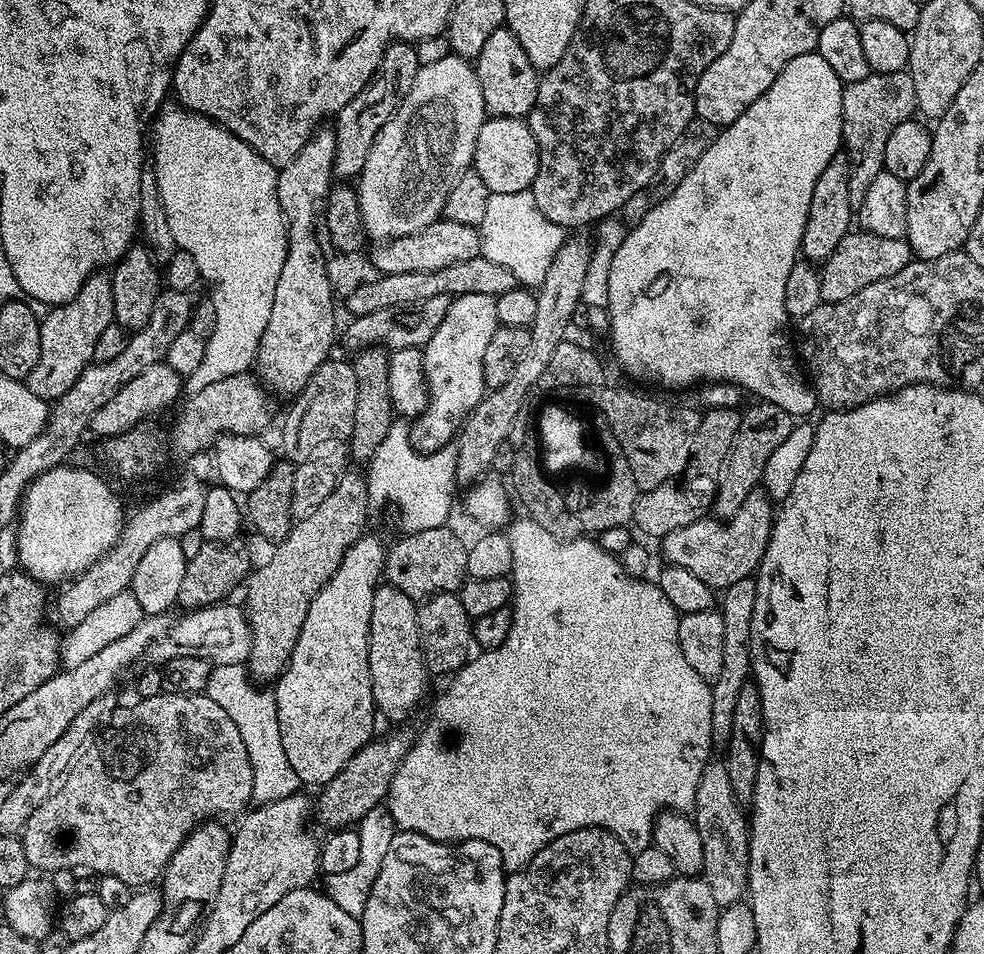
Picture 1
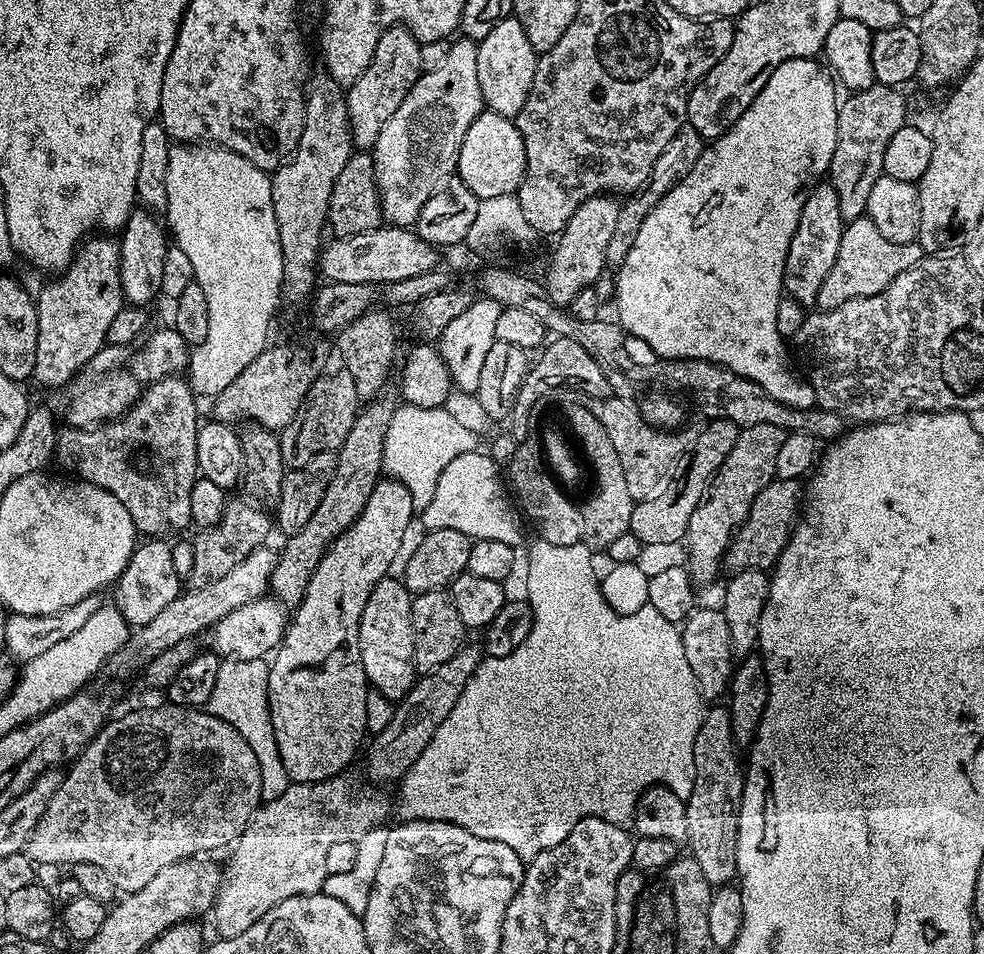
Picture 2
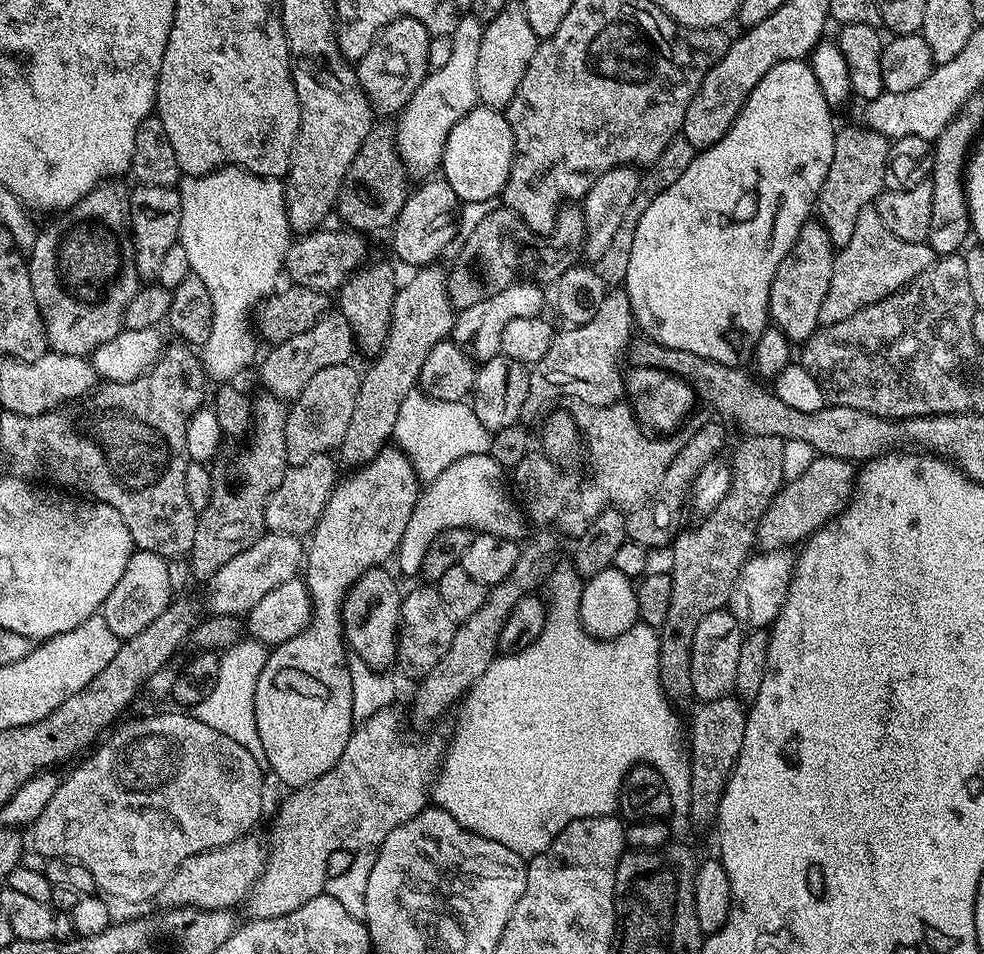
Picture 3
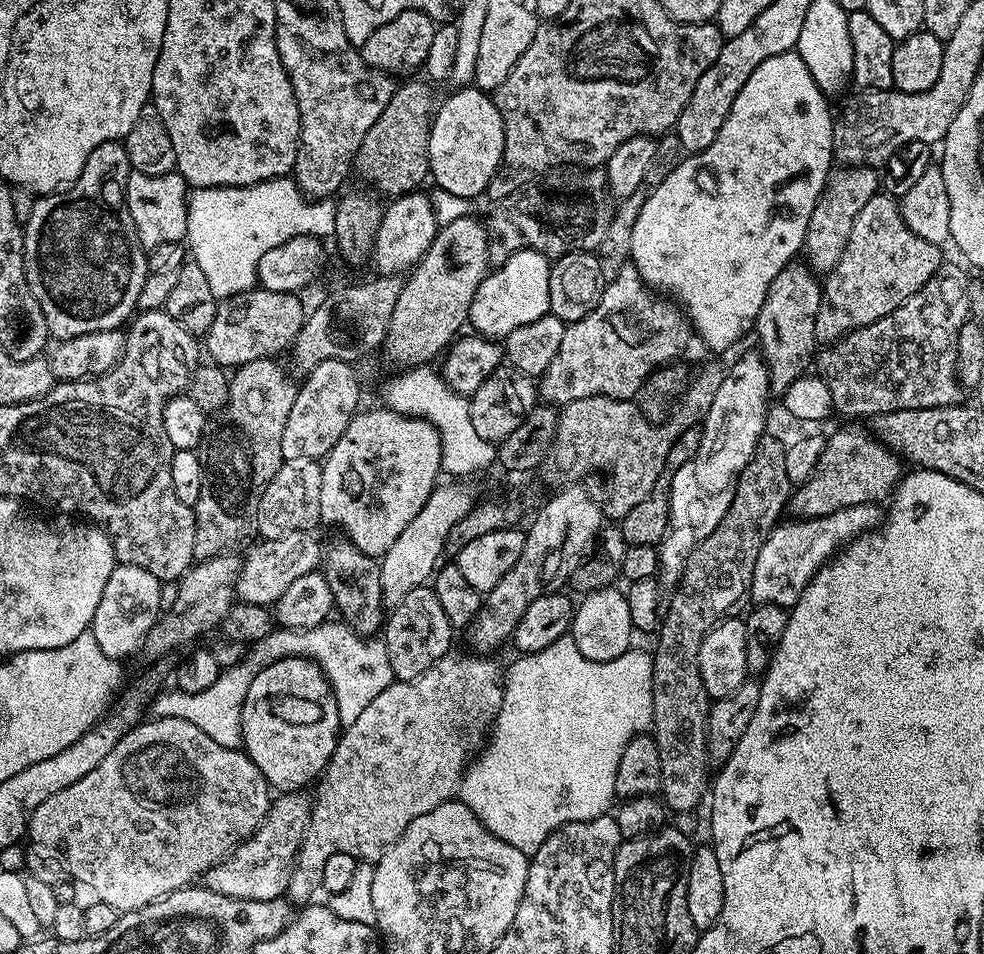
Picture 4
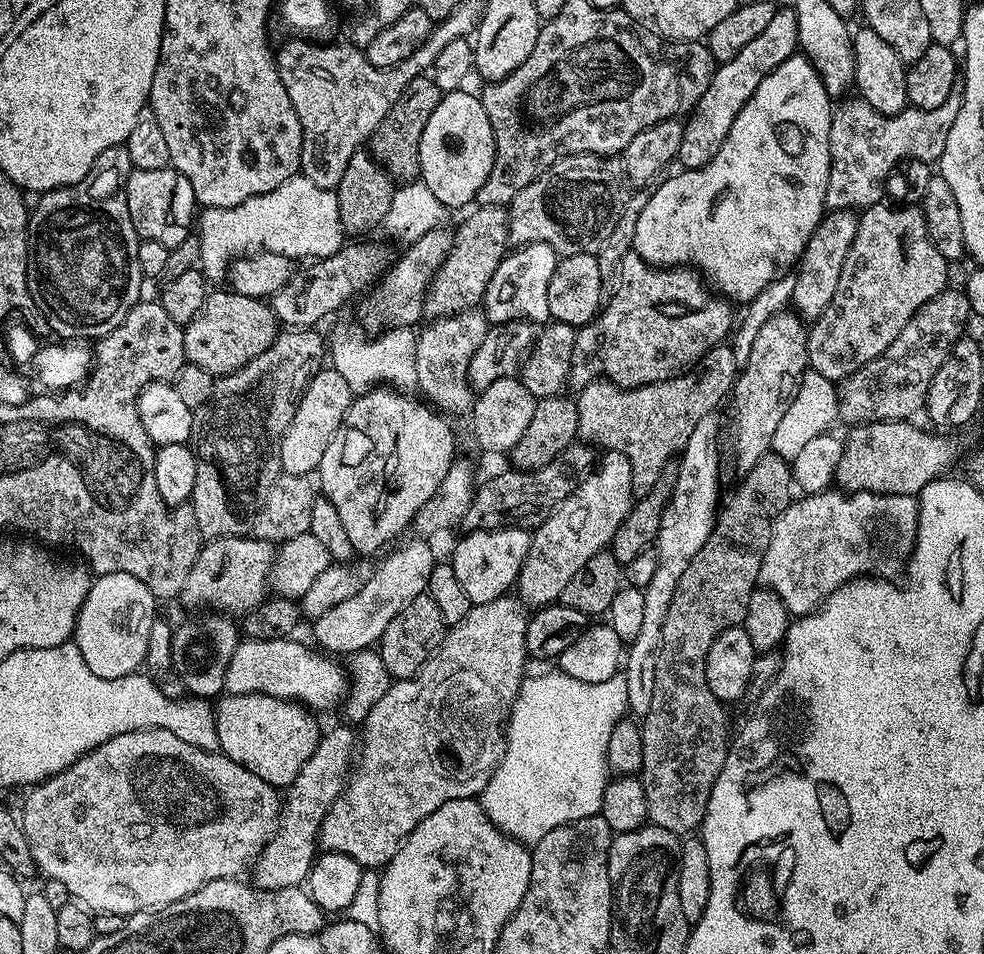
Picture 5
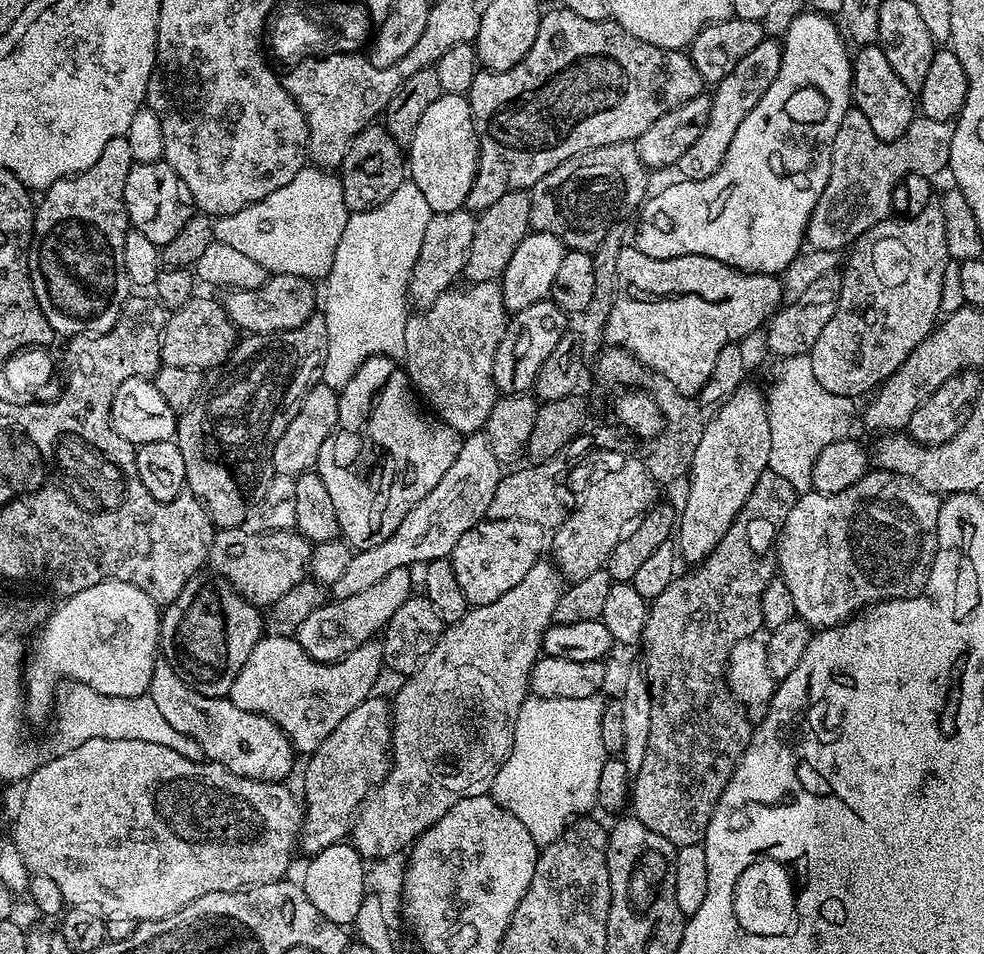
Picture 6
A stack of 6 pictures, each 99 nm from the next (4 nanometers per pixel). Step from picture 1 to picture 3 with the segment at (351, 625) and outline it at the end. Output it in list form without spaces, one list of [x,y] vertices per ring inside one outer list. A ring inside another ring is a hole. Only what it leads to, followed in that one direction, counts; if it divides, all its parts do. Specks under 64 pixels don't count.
[[[395,446],[383,448],[369,464],[363,464],[360,468],[349,471],[347,474],[349,476],[345,480],[343,477],[337,483],[336,489],[332,492],[332,497],[326,502],[326,510],[322,510],[322,519],[316,523],[316,528],[310,534],[312,545],[309,543],[306,548],[306,563],[302,568],[302,579],[308,586],[308,593],[312,595],[312,623],[306,626],[306,630],[302,630],[302,634],[275,645],[269,651],[266,666],[262,670],[262,674],[258,674],[258,690],[254,690],[254,718],[258,724],[258,738],[262,738],[264,760],[270,772],[270,767],[272,767],[273,774],[285,784],[285,789],[288,790],[306,786],[310,782],[314,782],[314,778],[326,774],[326,770],[330,770],[330,766],[334,766],[334,762],[338,762],[338,758],[342,758],[342,754],[346,750],[346,742],[350,742],[354,731],[354,721],[352,719],[352,687],[350,686],[350,670],[348,669],[350,656],[346,651],[344,621],[342,619],[344,615],[344,599],[350,590],[350,586],[354,586],[356,579],[362,574],[366,574],[366,570],[387,565],[389,563],[387,560],[391,556],[393,559],[394,553],[400,547],[402,530],[406,530],[406,522],[410,522],[410,514],[414,514],[416,500],[422,491],[421,481],[416,475],[414,466],[409,462],[407,454],[401,452]]]

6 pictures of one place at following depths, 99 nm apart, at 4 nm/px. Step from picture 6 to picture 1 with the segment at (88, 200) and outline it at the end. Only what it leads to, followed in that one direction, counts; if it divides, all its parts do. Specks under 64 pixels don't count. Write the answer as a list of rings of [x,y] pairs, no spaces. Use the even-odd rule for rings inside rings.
[[[93,274],[82,286],[82,290],[70,302],[55,305],[52,312],[40,321],[40,337],[42,338],[42,354],[38,358],[38,366],[30,370],[26,381],[28,388],[47,402],[55,402],[78,382],[78,378],[89,364],[93,363],[94,346],[98,343],[98,334],[106,330],[106,326],[114,323],[114,294],[112,281],[107,275]]]

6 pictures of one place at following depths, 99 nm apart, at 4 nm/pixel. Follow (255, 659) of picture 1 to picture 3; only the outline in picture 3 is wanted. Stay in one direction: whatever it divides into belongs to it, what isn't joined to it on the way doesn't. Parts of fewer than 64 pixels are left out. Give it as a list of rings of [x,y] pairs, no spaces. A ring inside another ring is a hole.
[[[424,266],[413,272],[416,273],[405,284],[403,281],[397,287],[386,342],[382,350],[375,353],[373,360],[376,361],[369,366],[368,373],[365,371],[360,377],[358,402],[354,402],[350,427],[338,449],[339,463],[349,464],[347,467],[352,470],[369,464],[383,448],[389,447],[394,437],[394,422],[398,422],[398,410],[408,395],[417,391],[422,362],[426,362],[438,342],[451,337],[456,322],[446,272],[440,266]]]

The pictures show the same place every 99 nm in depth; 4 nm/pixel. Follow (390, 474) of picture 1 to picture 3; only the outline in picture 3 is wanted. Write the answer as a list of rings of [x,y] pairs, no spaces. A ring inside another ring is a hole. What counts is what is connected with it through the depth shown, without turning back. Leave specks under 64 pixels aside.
[[[417,390],[402,402],[398,410],[398,422],[394,422],[394,444],[401,452],[405,452],[409,462],[414,466],[417,477],[427,482],[438,478],[446,466],[454,466],[460,458],[470,454],[489,455],[492,451],[493,433],[478,422],[478,414],[474,414],[471,403],[455,400],[442,402]]]

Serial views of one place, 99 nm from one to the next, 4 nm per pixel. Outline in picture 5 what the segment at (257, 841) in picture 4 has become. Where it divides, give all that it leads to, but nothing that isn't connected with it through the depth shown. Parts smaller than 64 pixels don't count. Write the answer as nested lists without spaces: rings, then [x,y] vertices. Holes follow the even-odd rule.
[[[343,727],[332,728],[329,732],[327,729],[321,735],[314,754],[310,754],[310,758],[306,758],[306,762],[302,765],[302,770],[298,770],[298,778],[294,778],[294,782],[288,785],[286,795],[282,800],[280,820],[277,824],[276,832],[260,852],[260,856],[254,866],[254,872],[258,874],[258,878],[256,878],[257,887],[264,889],[294,888],[303,885],[309,879],[310,869],[318,854],[321,824],[325,820],[330,806],[344,793],[344,786],[348,782],[350,769],[354,764],[354,753],[358,748],[357,733],[352,733],[355,731],[351,727]]]

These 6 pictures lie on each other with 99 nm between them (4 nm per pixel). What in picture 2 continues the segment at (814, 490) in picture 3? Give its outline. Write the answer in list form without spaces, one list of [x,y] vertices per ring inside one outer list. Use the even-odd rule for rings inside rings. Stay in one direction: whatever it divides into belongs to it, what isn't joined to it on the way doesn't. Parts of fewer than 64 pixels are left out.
[[[774,478],[754,498],[750,506],[750,514],[744,520],[744,525],[737,530],[732,538],[732,545],[724,554],[723,567],[729,568],[729,573],[737,572],[768,572],[775,568],[776,560],[782,554],[788,537],[798,519],[802,508],[802,484],[800,480],[782,480]]]

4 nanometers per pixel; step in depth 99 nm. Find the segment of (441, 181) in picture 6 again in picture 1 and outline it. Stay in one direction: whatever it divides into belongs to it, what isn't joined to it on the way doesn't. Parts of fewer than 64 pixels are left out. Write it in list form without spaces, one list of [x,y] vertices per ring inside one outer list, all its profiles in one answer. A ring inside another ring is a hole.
[[[493,116],[485,119],[482,130],[478,130],[478,142],[474,142],[474,158],[472,168],[484,179],[489,193],[513,194],[531,189],[534,178],[538,174],[538,142],[534,142],[534,134],[530,130],[527,119],[519,116]]]

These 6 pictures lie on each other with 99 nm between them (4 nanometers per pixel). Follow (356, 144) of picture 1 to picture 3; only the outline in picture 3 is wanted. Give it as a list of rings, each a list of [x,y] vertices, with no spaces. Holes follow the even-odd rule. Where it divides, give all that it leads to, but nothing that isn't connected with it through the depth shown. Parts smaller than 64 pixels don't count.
[[[403,16],[387,24],[387,26],[377,34],[376,40],[370,46],[370,50],[366,50],[366,54],[355,65],[356,76],[360,79],[362,90],[368,95],[368,101],[371,102],[373,109],[375,109],[379,115],[380,112],[384,115],[381,117],[395,117],[410,102],[414,90],[418,90],[418,86],[422,86],[424,77],[427,76],[430,71],[428,67],[428,47],[431,41],[432,36],[426,30],[426,26],[422,26],[422,22],[418,22],[418,18]]]

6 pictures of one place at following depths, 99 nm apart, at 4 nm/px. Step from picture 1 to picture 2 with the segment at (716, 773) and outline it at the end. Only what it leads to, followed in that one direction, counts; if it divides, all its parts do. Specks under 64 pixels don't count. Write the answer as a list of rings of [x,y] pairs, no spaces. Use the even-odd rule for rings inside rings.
[[[709,707],[698,726],[698,738],[694,738],[694,790],[690,790],[684,805],[689,855],[699,863],[702,874],[713,888],[729,885],[737,872],[736,813],[740,810],[745,769],[741,757],[739,760],[736,755],[738,749],[730,730],[727,707]]]

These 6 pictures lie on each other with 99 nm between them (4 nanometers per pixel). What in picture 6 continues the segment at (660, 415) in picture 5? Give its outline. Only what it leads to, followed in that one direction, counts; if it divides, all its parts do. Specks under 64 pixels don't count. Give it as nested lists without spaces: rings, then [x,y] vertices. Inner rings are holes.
[[[738,343],[722,346],[722,354],[718,354],[714,374],[708,379],[707,386],[698,393],[698,399],[682,395],[665,376],[650,370],[641,360],[631,356],[625,348],[605,347],[599,360],[600,372],[608,376],[610,383],[624,384],[620,386],[642,386],[643,391],[656,400],[664,413],[664,431],[655,438],[652,453],[646,456],[648,473],[661,485],[668,484],[679,476],[684,478],[689,475],[694,462],[694,450],[698,450],[698,438],[702,438],[702,430],[706,423],[704,408],[712,410],[723,404],[746,380],[746,371],[742,366]]]

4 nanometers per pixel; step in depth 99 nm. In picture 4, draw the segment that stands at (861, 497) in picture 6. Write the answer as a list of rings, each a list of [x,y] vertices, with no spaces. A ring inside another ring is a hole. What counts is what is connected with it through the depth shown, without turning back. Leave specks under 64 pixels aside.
[[[859,504],[813,520],[792,518],[789,521],[789,524],[777,524],[766,538],[762,550],[758,550],[750,593],[756,604],[776,604],[785,610],[792,609],[820,567],[858,537],[879,529],[882,508],[880,504]]]

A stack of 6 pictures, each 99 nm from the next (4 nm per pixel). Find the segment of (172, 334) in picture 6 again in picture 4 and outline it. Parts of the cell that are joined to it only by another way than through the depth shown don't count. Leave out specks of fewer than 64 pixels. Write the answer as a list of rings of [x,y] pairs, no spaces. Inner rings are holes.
[[[255,287],[237,296],[229,296],[216,309],[214,326],[206,337],[206,352],[211,363],[225,370],[235,370],[244,364],[270,360],[287,353],[296,342],[306,319],[306,307],[294,292],[275,292]]]

